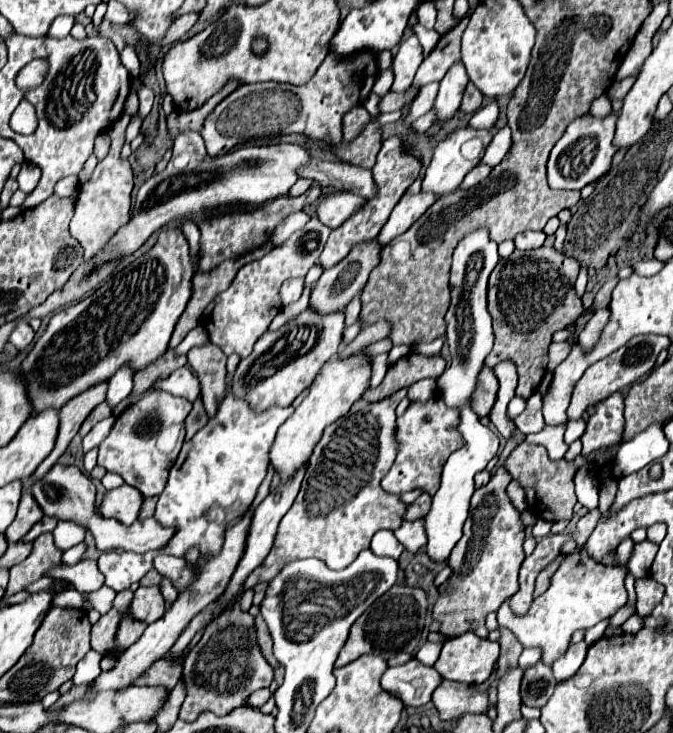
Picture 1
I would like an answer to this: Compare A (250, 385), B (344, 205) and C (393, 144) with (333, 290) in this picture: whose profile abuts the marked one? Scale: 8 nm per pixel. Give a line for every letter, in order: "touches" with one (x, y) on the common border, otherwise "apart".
A: touches (325, 312)
B: apart
C: touches (350, 251)

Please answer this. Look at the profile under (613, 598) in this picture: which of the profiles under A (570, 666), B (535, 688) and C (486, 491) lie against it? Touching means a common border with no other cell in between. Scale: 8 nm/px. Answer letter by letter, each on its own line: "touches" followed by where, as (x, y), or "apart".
A: touches (561, 655)
B: touches (545, 662)
C: touches (502, 604)

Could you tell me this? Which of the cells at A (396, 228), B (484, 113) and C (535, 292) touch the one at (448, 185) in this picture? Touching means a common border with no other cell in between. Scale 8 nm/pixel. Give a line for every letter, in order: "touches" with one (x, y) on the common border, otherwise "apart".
A: touches (431, 191)
B: touches (479, 129)
C: apart

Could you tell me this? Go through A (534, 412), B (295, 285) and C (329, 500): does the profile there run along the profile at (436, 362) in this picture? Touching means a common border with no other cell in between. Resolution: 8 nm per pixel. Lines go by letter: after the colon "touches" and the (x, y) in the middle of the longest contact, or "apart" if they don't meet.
A: apart
B: apart
C: touches (385, 398)

